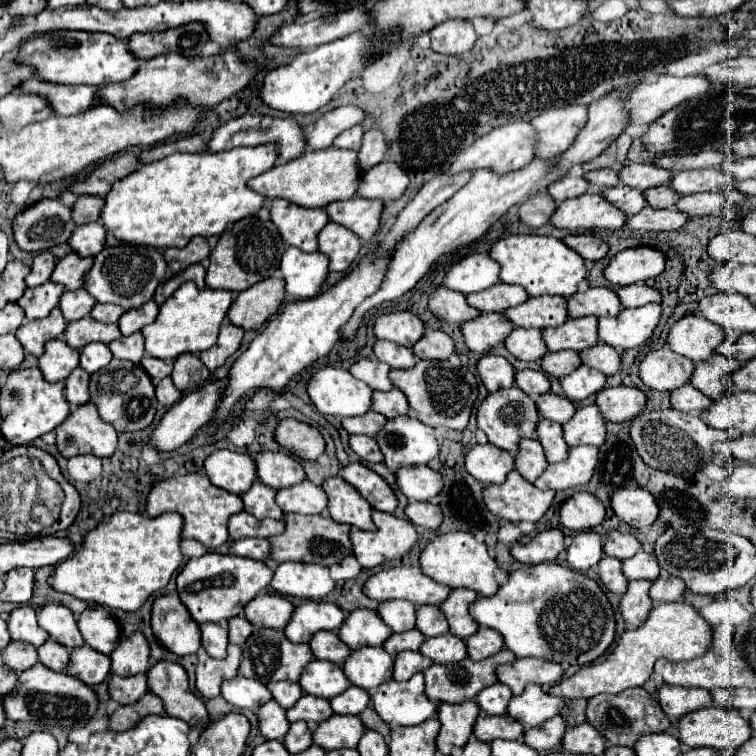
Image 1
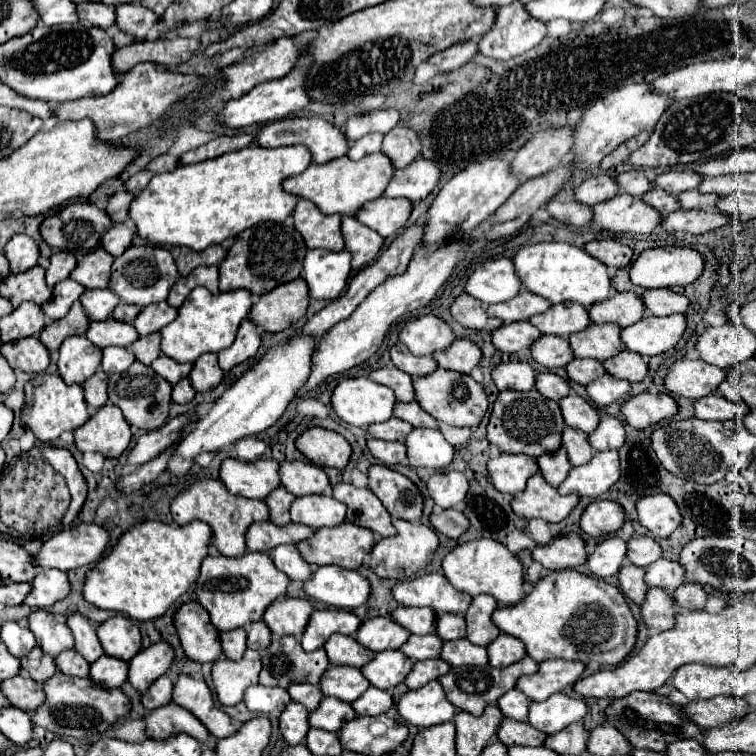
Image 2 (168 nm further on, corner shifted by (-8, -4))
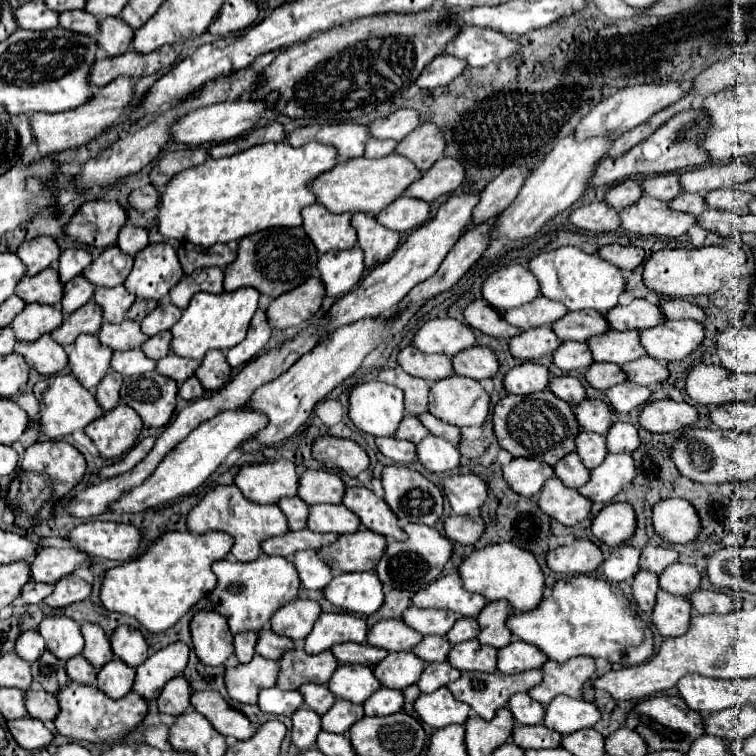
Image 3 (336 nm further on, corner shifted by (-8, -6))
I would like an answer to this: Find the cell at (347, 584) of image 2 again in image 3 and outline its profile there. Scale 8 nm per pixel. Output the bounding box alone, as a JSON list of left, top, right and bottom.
[323,572,383,614]

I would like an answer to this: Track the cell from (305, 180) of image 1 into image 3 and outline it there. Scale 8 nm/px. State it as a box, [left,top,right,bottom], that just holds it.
[311,154,423,214]

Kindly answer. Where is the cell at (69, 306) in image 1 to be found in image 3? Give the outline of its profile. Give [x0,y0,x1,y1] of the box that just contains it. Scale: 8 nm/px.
[93,284,137,322]

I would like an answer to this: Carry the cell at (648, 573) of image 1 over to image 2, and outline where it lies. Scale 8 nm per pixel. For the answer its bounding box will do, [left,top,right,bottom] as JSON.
[645,558,685,590]

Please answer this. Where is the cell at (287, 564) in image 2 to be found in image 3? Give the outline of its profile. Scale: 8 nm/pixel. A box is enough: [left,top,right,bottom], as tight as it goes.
[291,550,333,590]

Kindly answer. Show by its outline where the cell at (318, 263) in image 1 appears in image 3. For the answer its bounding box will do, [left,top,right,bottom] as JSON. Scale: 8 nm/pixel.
[317,246,365,296]

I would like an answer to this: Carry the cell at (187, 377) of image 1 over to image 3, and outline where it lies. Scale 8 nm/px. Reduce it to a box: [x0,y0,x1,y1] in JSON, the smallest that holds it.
[195,350,231,390]

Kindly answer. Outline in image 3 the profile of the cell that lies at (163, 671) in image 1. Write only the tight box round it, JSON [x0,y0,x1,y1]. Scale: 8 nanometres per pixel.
[191,692,255,740]

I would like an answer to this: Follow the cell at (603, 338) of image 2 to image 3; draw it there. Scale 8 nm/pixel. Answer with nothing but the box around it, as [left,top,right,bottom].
[587,330,645,366]

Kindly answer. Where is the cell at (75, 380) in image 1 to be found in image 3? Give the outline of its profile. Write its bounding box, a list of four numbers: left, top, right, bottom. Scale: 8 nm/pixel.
[95,370,123,412]

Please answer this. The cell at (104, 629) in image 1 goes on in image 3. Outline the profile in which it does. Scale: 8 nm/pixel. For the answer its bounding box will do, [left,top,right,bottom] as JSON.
[111,626,147,668]

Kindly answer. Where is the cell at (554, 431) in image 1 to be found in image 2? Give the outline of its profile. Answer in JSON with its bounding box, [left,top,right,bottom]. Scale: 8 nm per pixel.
[563,428,593,466]

